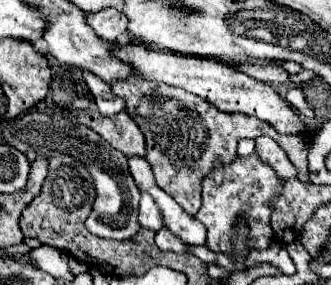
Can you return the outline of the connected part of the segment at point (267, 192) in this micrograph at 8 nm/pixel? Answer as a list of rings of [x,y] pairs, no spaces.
[[[256,153],[250,157],[236,157],[234,163],[218,165],[202,181],[202,207],[196,213],[208,229],[208,249],[214,253],[230,253],[232,225],[238,217],[246,217],[250,225],[250,245],[258,249],[268,249],[274,241],[274,231],[270,227],[272,201],[282,193],[282,177],[264,163]]]

